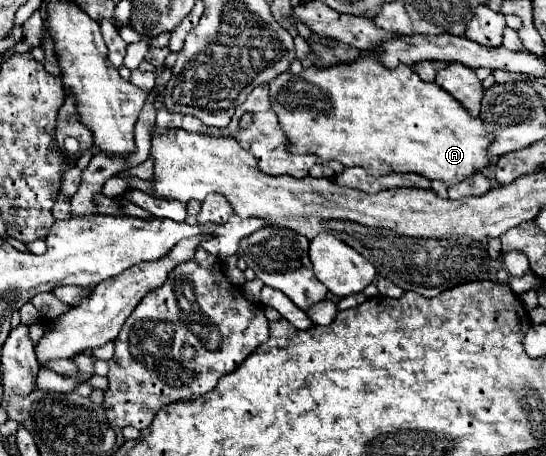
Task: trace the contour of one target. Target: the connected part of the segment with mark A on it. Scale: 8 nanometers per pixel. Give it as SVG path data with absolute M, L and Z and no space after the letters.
M363 56L361 62L353 62L353 66L331 66L329 70L317 70L311 66L297 76L285 72L269 82L269 86L273 110L291 142L289 152L293 154L315 154L323 162L337 160L349 168L359 166L373 178L391 172L411 172L429 180L441 180L447 188L491 164L497 164L499 160L497 156L487 158L487 148L495 136L485 130L483 120L473 118L449 92L437 84L421 82L405 64L385 70L385 66L381 66L377 60Z

